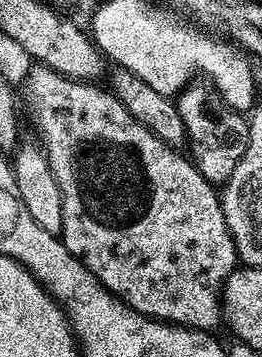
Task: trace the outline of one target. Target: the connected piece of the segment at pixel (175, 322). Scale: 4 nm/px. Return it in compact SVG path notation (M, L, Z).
M40 64L30 65L29 75L25 78L25 94L23 90L23 98L29 101L29 106L33 109L33 114L37 117L37 134L42 146L45 148L45 155L51 164L51 172L55 172L55 180L59 184L59 192L63 192L63 224L61 225L61 233L59 235L64 242L67 252L71 252L71 256L75 256L84 264L94 276L99 279L104 286L110 290L117 298L122 298L124 302L131 308L135 308L135 312L147 315L148 318L158 318L160 322L169 322L173 326L190 326L193 330L206 330L208 332L216 331L217 325L222 325L223 322L223 307L221 305L221 292L225 284L225 279L228 278L232 270L238 269L239 259L237 257L237 249L235 248L235 240L231 240L231 232L227 228L227 220L223 216L223 208L221 207L220 193L215 189L214 183L209 182L202 174L199 173L196 166L188 157L180 158L178 151L174 147L163 144L163 140L159 140L159 136L155 136L143 124L139 124L139 120L135 120L135 116L131 116L131 112L127 112L127 108L117 99L116 93L110 92L108 89L100 90L100 85L90 84L87 82L78 82L76 78L68 78L59 72L55 72L50 66Z

